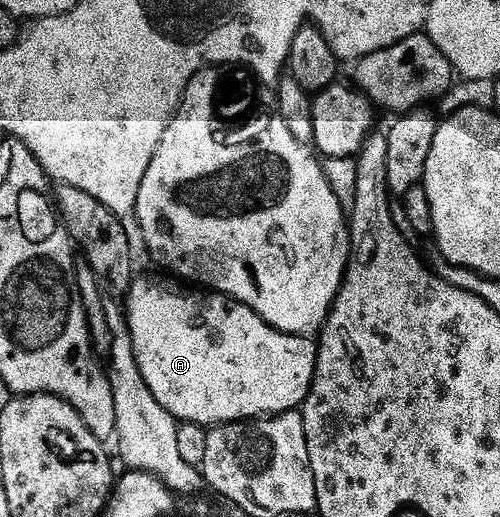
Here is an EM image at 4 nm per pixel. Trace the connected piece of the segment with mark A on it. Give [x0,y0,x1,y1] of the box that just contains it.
[124,276,318,427]

